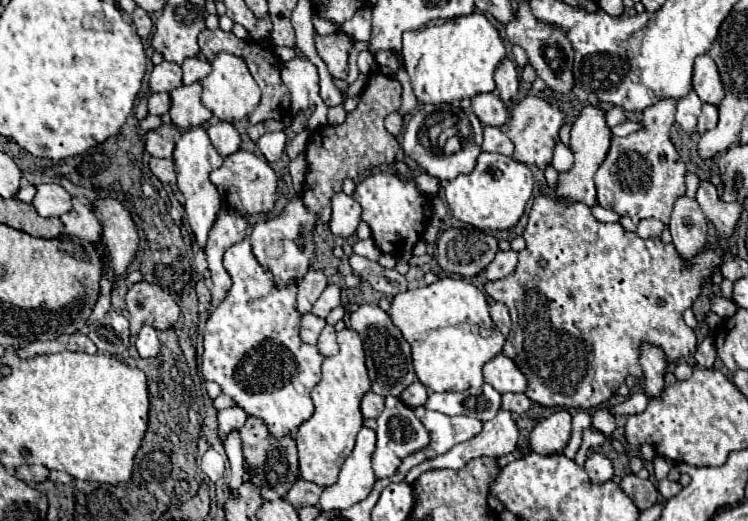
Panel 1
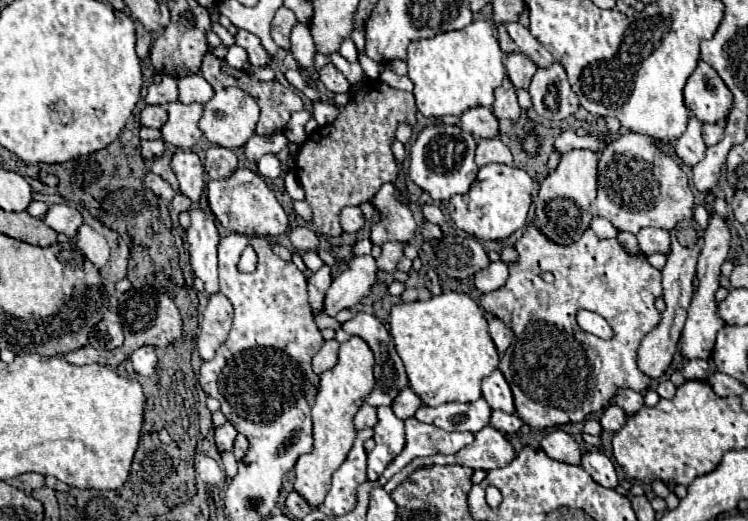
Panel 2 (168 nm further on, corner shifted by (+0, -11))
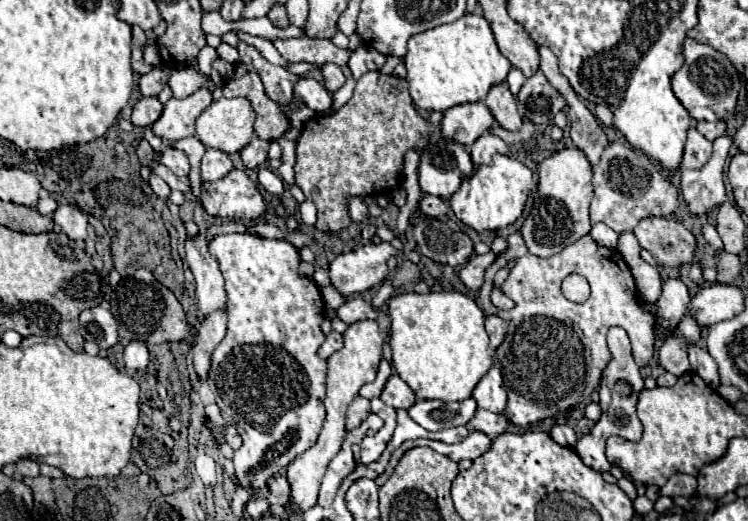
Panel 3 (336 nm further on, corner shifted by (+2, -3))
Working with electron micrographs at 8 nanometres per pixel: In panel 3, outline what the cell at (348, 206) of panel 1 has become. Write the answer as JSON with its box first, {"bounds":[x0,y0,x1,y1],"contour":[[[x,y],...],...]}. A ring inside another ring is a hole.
{"bounds":[348,197,368,223],"contour":[[[352,197],[348,201],[348,215],[356,223],[362,223],[362,221],[368,219],[368,207],[366,207],[366,203],[364,203],[362,197]]]}

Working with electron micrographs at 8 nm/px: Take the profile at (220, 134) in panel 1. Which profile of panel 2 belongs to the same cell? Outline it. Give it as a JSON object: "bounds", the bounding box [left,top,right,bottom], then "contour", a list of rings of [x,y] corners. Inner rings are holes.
{"bounds":[204,145,238,179],"contour":[[[212,145],[206,151],[204,169],[206,169],[206,173],[208,173],[210,179],[228,179],[236,171],[236,163],[238,161],[236,161],[234,151]]]}

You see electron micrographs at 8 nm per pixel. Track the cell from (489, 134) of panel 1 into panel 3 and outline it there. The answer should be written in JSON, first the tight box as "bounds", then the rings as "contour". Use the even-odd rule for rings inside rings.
{"bounds":[470,133,508,165],"contour":[[[484,133],[470,147],[470,155],[472,155],[474,165],[490,163],[494,153],[508,153],[508,145],[500,137],[496,137],[492,133]]]}

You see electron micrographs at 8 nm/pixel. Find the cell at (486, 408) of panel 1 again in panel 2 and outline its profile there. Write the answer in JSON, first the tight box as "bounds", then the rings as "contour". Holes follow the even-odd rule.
{"bounds":[414,399,492,433],"contour":[[[484,399],[474,403],[444,403],[438,407],[422,405],[414,417],[422,423],[436,425],[444,431],[470,431],[478,433],[490,423],[492,409]]]}

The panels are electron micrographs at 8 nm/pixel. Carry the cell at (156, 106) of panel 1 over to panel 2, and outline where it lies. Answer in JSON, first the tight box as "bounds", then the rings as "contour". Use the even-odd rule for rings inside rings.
{"bounds":[140,105,168,129],"contour":[[[146,105],[140,113],[140,125],[142,127],[154,127],[154,129],[160,129],[168,119],[168,111],[164,107],[152,107],[152,105]]]}

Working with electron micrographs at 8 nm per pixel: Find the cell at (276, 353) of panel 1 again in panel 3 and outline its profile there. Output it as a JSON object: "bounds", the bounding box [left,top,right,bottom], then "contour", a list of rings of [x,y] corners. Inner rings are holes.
{"bounds":[208,233,326,493],"contour":[[[252,233],[216,235],[210,241],[210,251],[220,263],[226,279],[226,311],[228,333],[212,353],[212,367],[208,373],[210,389],[216,395],[216,405],[226,423],[234,423],[242,435],[242,447],[234,451],[234,475],[242,489],[260,493],[268,479],[290,465],[300,453],[310,449],[322,429],[324,421],[324,383],[326,361],[316,351],[326,339],[320,329],[324,319],[324,299],[316,283],[298,273],[300,249],[288,241],[264,239]]]}

